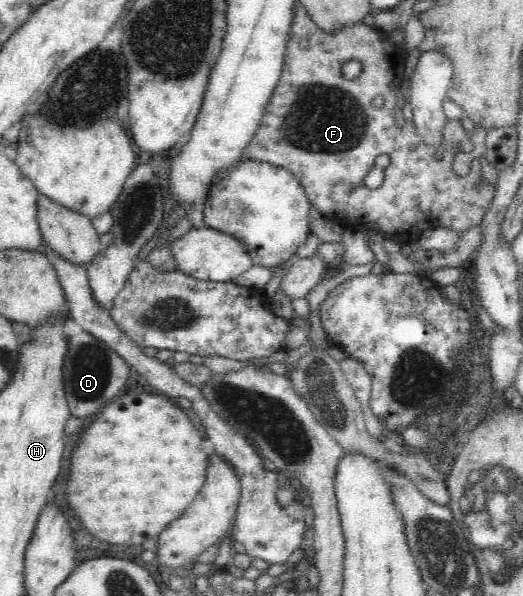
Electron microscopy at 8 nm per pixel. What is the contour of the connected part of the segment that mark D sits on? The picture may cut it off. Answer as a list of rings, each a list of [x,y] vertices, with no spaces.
[[[79,333],[69,339],[69,351],[63,359],[63,390],[73,417],[89,417],[91,413],[100,411],[105,403],[111,402],[120,395],[132,368],[125,363],[119,354],[107,344],[95,343],[95,336]]]

